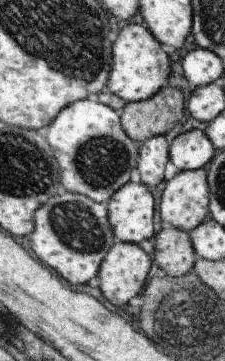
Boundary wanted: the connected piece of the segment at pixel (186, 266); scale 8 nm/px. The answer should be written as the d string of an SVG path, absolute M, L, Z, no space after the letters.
M176 227L162 228L154 244L154 262L166 274L181 277L193 270L197 257L187 231Z

